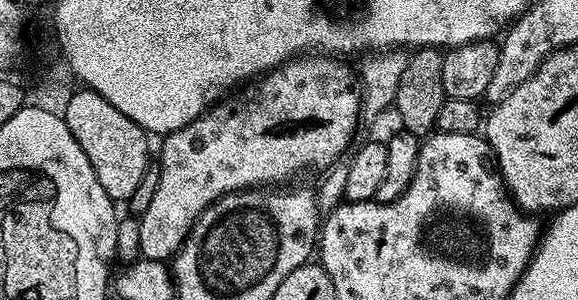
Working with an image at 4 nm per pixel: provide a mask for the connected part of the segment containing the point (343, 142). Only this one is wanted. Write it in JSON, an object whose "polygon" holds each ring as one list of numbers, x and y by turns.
{"polygon":[[301,54,289,58,217,100,186,127,167,133,158,157,158,190,154,190,150,206,146,206,139,217,141,257,171,261,190,234,192,223,208,209,208,205,226,194,257,186,284,186,292,182,287,180,294,179,307,168,327,170,337,163,343,157,340,155,351,146,356,127,362,124,362,92,358,87,358,72,348,63,347,59,332,54]]}

